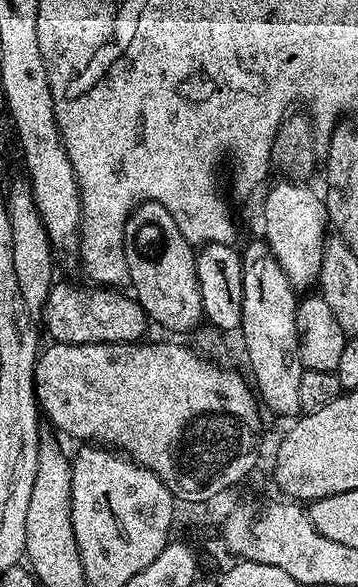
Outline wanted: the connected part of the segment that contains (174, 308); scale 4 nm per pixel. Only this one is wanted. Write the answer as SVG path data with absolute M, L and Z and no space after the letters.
M170 229L155 259L134 254L127 258L128 283L131 288L134 286L133 298L138 300L151 324L159 323L166 331L190 331L198 322L203 322L195 254L195 244L189 243L177 229Z

